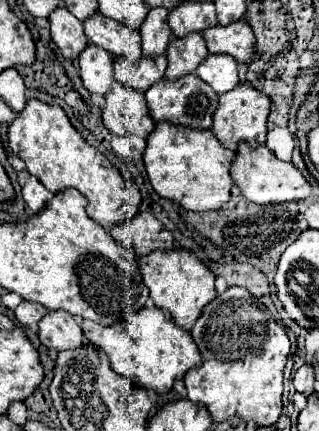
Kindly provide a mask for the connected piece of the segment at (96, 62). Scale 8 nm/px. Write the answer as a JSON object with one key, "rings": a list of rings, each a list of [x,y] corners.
{"rings":[[[87,44],[87,48],[79,54],[79,68],[83,86],[89,92],[107,94],[113,82],[113,58],[103,52],[103,48],[95,48],[95,44]]]}

